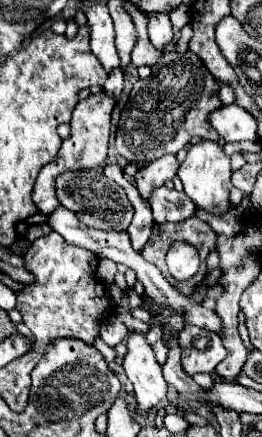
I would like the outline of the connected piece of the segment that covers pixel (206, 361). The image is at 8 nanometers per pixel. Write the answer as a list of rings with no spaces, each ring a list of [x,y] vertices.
[[[187,324],[179,332],[179,342],[183,350],[181,366],[187,374],[213,372],[213,368],[225,358],[221,338],[217,338],[215,332]]]

